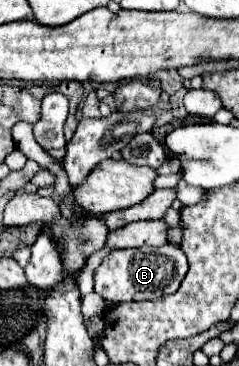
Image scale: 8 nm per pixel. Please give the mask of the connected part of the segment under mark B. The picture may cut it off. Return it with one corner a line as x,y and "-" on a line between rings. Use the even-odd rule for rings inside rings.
166,244
160,248
112,250
94,272
94,292
98,292
106,302
112,304
124,300
154,300
174,294
186,272
186,256
176,244

